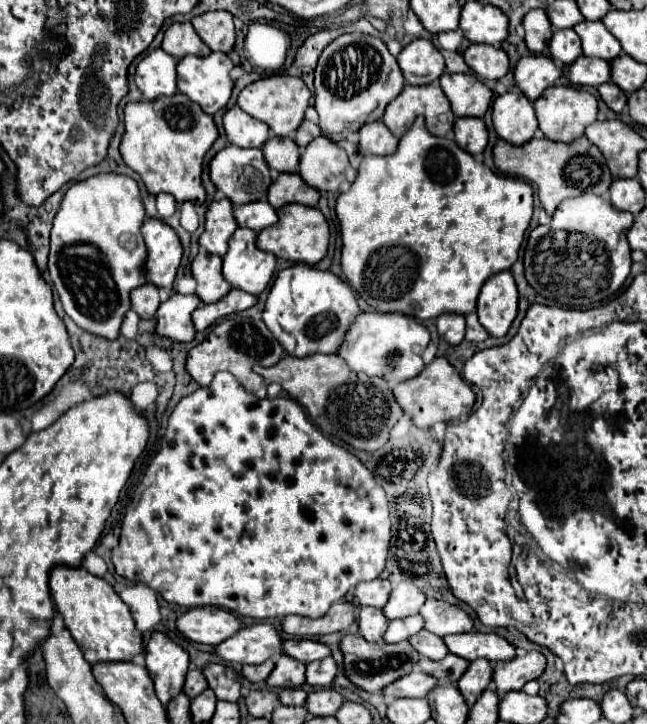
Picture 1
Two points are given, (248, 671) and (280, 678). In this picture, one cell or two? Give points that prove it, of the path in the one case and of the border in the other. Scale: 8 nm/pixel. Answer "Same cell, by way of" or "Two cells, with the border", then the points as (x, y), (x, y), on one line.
Two cells, with the border (265, 682), (267, 680), (267, 677), (269, 677), (269, 675), (271, 674), (271, 671), (274, 671), (276, 663), (275, 658)

